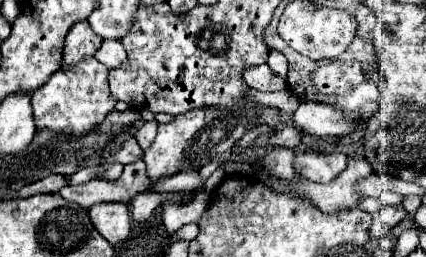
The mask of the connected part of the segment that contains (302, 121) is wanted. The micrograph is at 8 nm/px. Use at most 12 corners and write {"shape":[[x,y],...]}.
{"shape":[[302,101],[294,127],[314,135],[348,135],[356,123],[332,105]]}

